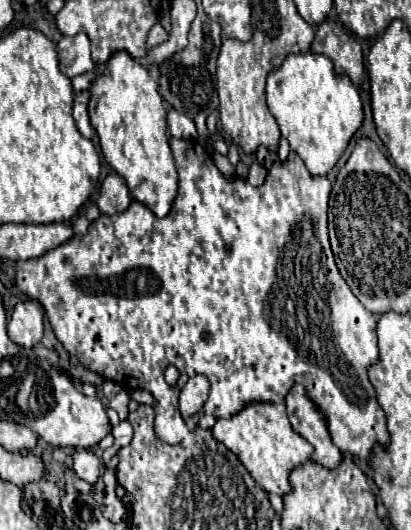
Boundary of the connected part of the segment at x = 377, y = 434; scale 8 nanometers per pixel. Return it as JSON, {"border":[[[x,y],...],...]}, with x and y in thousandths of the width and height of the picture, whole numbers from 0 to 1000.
{"border":[[[414,260],[414,283],[423,291],[423,309],[433,321],[433,370],[414,392],[414,400],[399,411],[384,411],[360,389],[350,389],[336,377],[321,377],[316,389],[302,400],[287,400],[277,408],[253,408],[243,404],[229,423],[219,419],[214,438],[204,445],[185,442],[151,464],[117,472],[107,483],[78,487],[78,491],[54,491],[39,498],[39,543],[63,555],[68,562],[88,562],[102,581],[112,585],[112,596],[127,611],[127,623],[141,638],[141,645],[165,660],[165,668],[185,672],[195,687],[248,713],[277,717],[297,732],[341,732],[355,736],[375,747],[375,811],[384,830],[404,838],[433,838],[455,819],[443,819],[445,787],[433,770],[433,751],[438,743],[438,713],[428,728],[409,728],[399,717],[399,694],[423,687],[438,698],[438,709],[477,709],[491,706],[511,721],[511,747],[506,747],[506,766],[496,777],[526,785],[526,789],[560,789],[579,781],[599,762],[608,758],[652,758],[652,691],[657,683],[676,687],[701,687],[691,694],[672,694],[662,702],[691,702],[691,717],[672,717],[672,740],[701,736],[710,725],[735,725],[745,732],[749,751],[769,762],[769,770],[793,785],[798,815],[808,823],[808,834],[832,849],[852,853],[856,860],[895,864],[905,838],[944,838],[944,811],[939,811],[939,785],[934,774],[925,770],[915,755],[915,736],[905,732],[895,717],[895,691],[920,679],[920,649],[915,649],[915,596],[895,589],[876,566],[856,555],[847,543],[842,528],[827,521],[813,479],[803,472],[803,453],[798,453],[798,374],[803,374],[803,355],[808,343],[798,332],[759,332],[749,317],[740,313],[735,298],[706,283],[696,306],[667,306],[652,317],[647,340],[637,351],[618,355],[603,347],[594,336],[550,336],[526,313],[511,294],[511,287],[482,268],[482,264],[433,264]]]}

